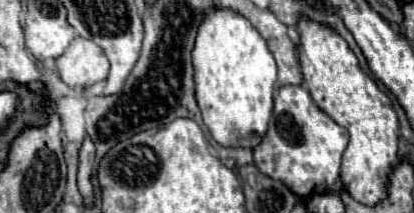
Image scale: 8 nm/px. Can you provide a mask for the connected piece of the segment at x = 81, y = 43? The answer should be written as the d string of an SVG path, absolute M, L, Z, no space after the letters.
M76 36L68 50L56 60L60 78L72 88L92 86L108 76L110 62L104 50L88 38Z

